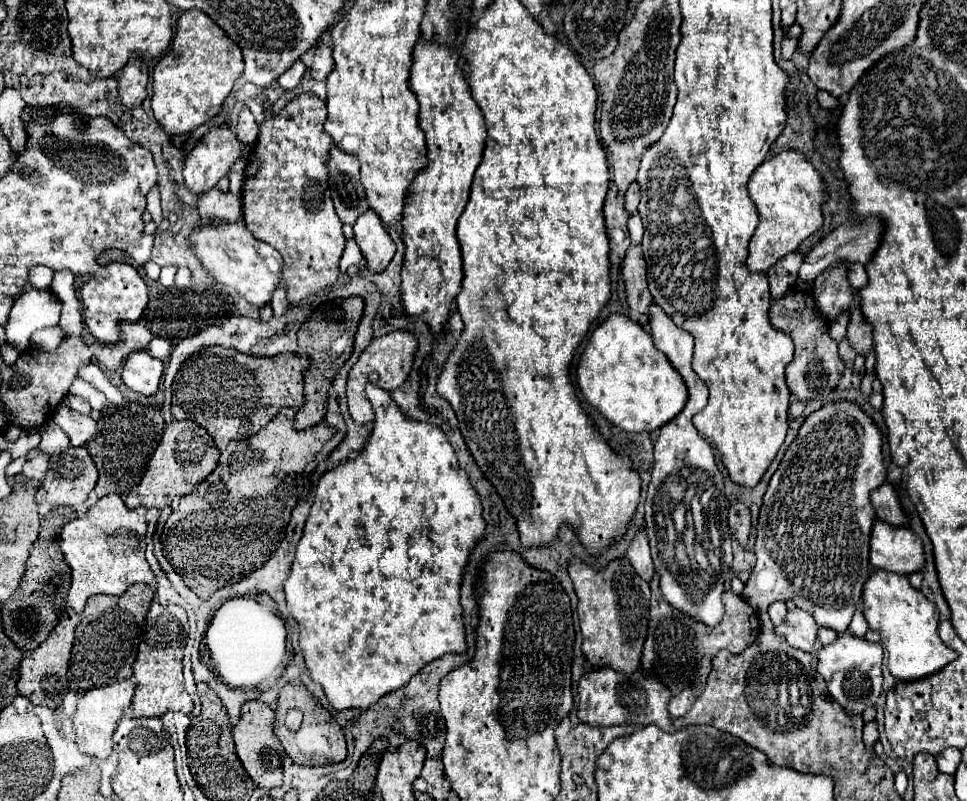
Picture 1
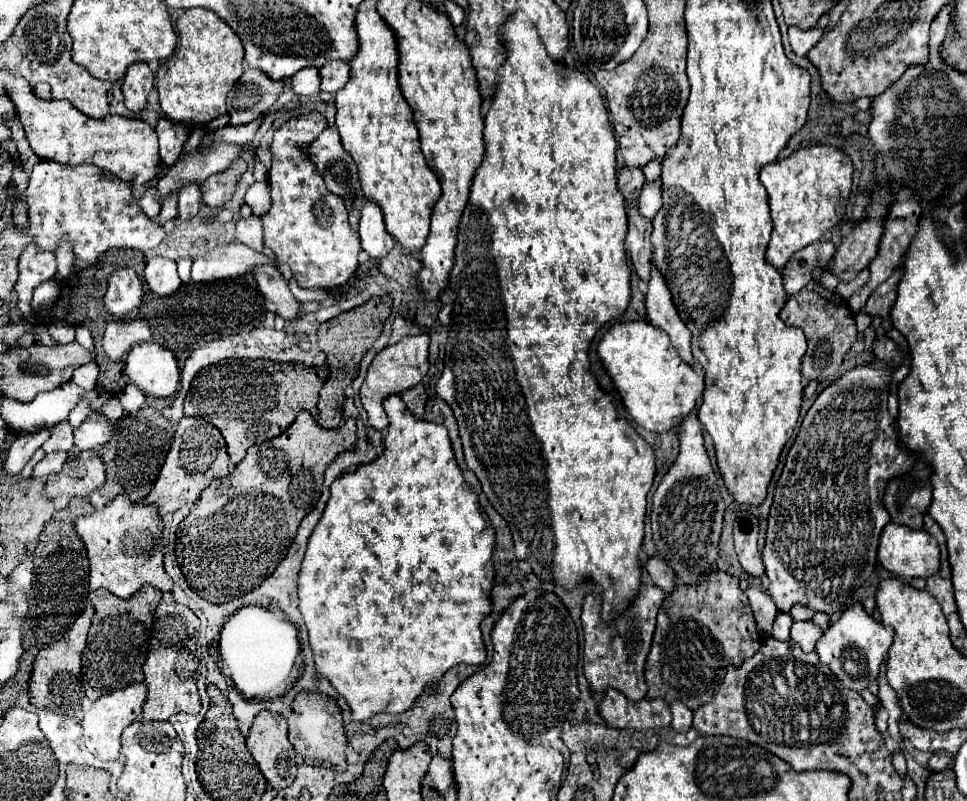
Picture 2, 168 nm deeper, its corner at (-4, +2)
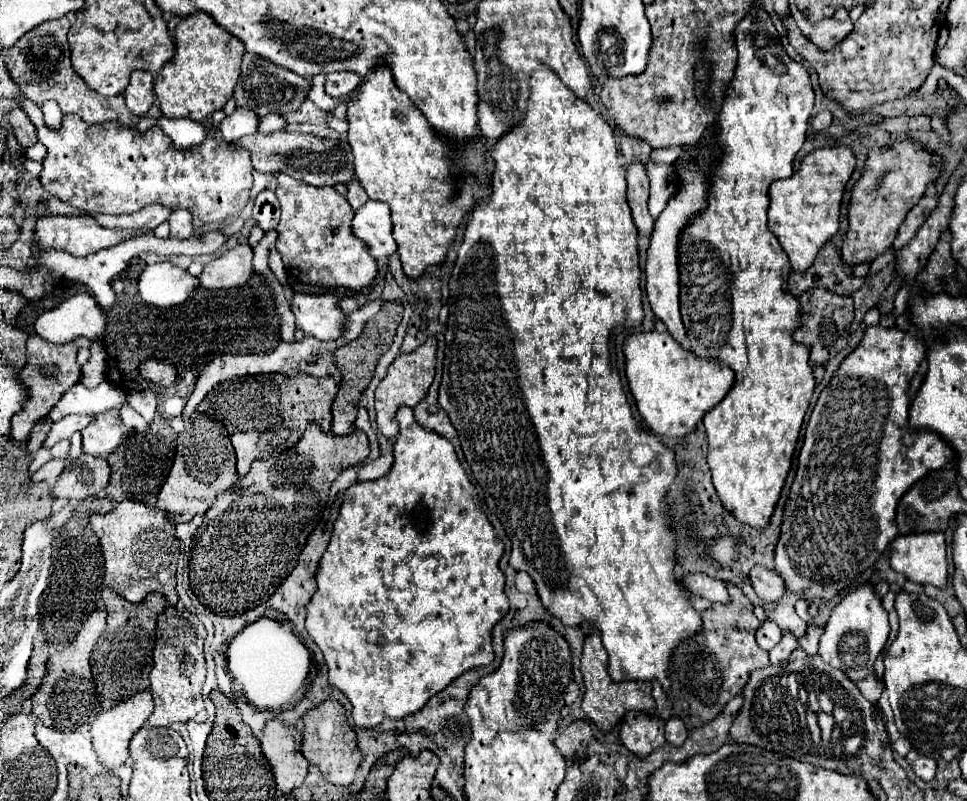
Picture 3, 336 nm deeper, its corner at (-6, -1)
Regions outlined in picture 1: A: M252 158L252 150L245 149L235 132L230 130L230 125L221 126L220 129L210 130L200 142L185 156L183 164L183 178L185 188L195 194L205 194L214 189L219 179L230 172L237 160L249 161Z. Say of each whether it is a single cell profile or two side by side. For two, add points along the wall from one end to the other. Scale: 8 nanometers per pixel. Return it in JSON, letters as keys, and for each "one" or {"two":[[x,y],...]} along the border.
{"A":"one"}

